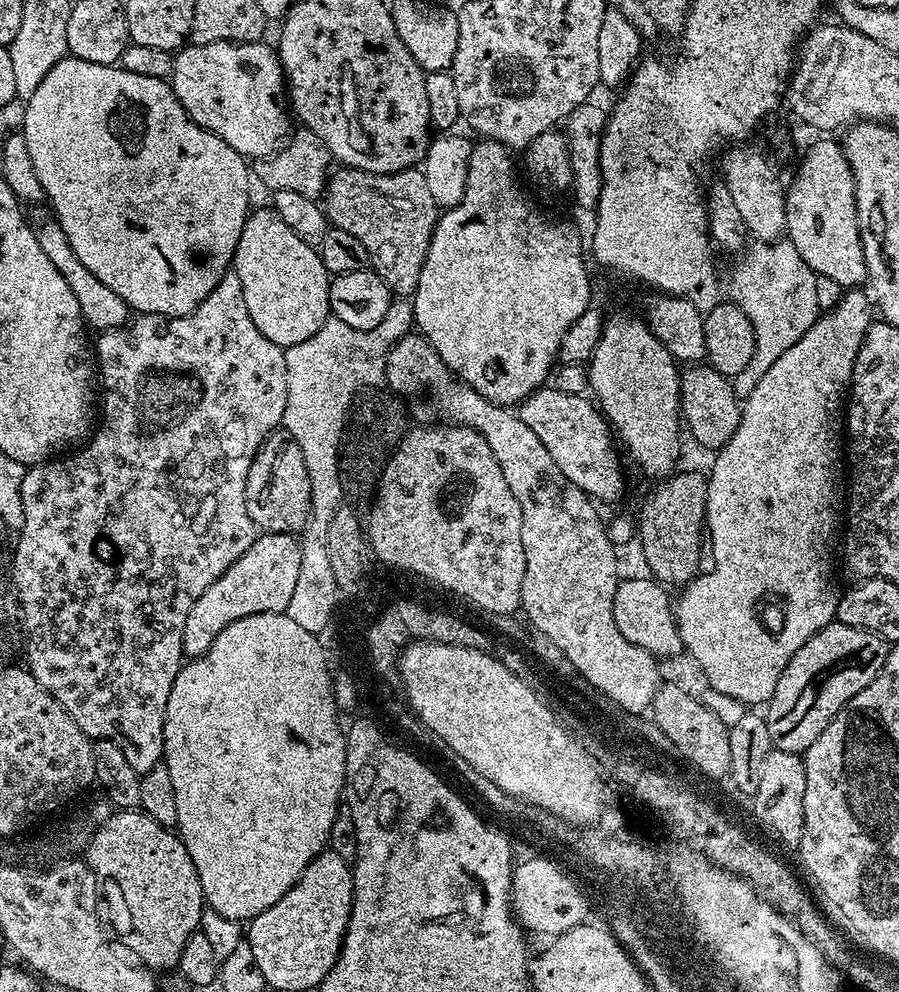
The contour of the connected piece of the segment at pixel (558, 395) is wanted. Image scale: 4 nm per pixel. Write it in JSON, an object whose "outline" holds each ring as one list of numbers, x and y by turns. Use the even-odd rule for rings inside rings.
{"outline":[[541,386,520,401,518,415,530,430,534,430,542,446,546,446,550,458,554,458,554,466,593,501,616,500,623,494,624,472,616,457,614,433,604,413,587,395,575,396,553,386]]}

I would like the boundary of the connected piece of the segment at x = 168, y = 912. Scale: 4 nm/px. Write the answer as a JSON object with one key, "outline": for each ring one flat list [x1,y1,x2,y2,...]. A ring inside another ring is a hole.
{"outline":[[116,810,113,811,111,823,99,829,92,840,87,841,86,847,86,863,96,876,99,895,103,902,105,900,108,903,107,923,110,925,111,935,123,947,134,950,134,954,138,954,138,958,149,969,175,969,180,963,180,955,186,942,199,929,200,916,206,907,198,870,194,870,194,862,179,835,173,829,154,822,154,818,150,818,145,812]]}

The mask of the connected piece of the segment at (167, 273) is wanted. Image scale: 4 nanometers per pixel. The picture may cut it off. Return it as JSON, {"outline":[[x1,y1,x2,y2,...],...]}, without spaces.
{"outline":[[68,54,53,66,42,79,38,90,24,104,22,131,30,150,30,158,34,158,38,182,42,182,47,203,52,203,52,208,56,211,53,212,54,219,62,226,66,238,70,238,74,254,78,254,78,262,82,262,82,266,86,266,86,270,90,270,90,274,94,274,98,282,106,282,106,286,110,286,110,290,114,290,118,298,127,302,129,309,150,316,185,316,207,298,210,290,214,290,214,286,218,286,218,282,232,268,232,257,236,254,238,238,250,211,249,161,239,156,230,146,226,146,222,138,193,122,186,114,182,102,178,102,168,80,146,78,146,74,130,74,130,70,119,66,86,62]]}

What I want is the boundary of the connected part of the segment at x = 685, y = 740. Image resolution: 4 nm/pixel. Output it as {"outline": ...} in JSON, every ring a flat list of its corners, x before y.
{"outline":[[664,682,661,683,656,697,652,700,650,716,656,719,661,734,693,764,688,763,697,773,705,772,708,776,727,777,729,775,729,725,720,721,720,716,714,709,707,708,700,700,695,700,686,689]]}

